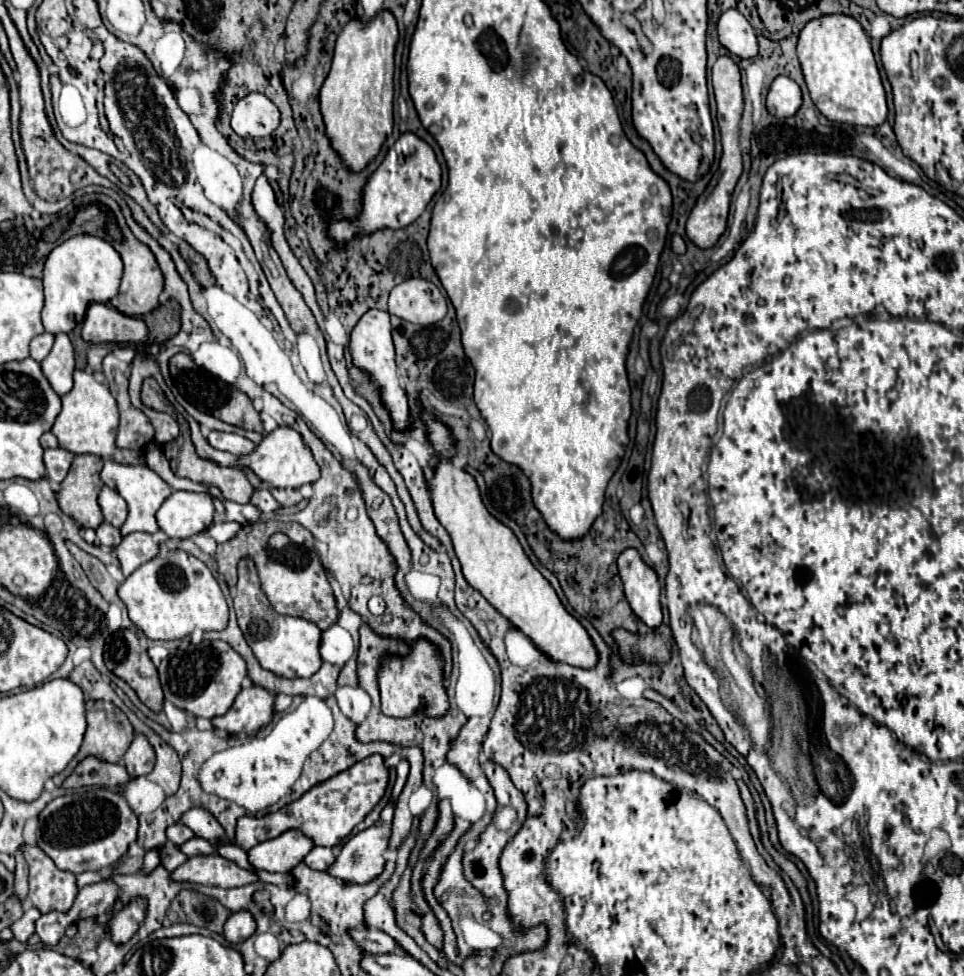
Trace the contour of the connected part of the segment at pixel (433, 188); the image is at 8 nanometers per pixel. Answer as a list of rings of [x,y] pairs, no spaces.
[[[407,131],[398,138],[389,149],[389,153],[385,155],[379,169],[371,175],[365,187],[363,213],[359,223],[357,225],[345,221],[331,223],[329,225],[331,237],[337,241],[345,241],[351,239],[357,231],[375,231],[383,227],[391,227],[391,229],[407,227],[425,211],[425,207],[429,205],[431,197],[437,193],[439,187],[441,187],[441,167],[437,163],[435,151],[421,137]]]

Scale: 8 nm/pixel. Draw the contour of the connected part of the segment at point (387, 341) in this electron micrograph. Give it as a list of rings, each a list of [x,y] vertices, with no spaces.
[[[371,309],[359,319],[359,323],[355,325],[355,329],[351,333],[351,357],[353,357],[353,363],[357,367],[369,371],[373,381],[379,385],[381,399],[387,405],[387,409],[395,421],[395,427],[405,429],[407,421],[409,421],[409,409],[407,409],[407,395],[399,383],[399,375],[397,375],[397,367],[395,367],[395,349],[393,349],[393,341],[391,341],[389,313]]]

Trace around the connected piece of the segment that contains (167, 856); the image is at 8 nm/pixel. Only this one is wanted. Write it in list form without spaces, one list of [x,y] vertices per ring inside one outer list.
[[[167,841],[161,849],[161,863],[165,865],[167,871],[175,871],[179,865],[183,865],[189,857],[177,847],[177,845],[171,845],[171,841]]]

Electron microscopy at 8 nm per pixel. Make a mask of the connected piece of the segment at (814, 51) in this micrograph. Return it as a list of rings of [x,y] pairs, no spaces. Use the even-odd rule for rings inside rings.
[[[843,13],[811,19],[799,33],[797,55],[817,109],[831,121],[877,127],[887,119],[887,99],[881,75],[861,23]]]

